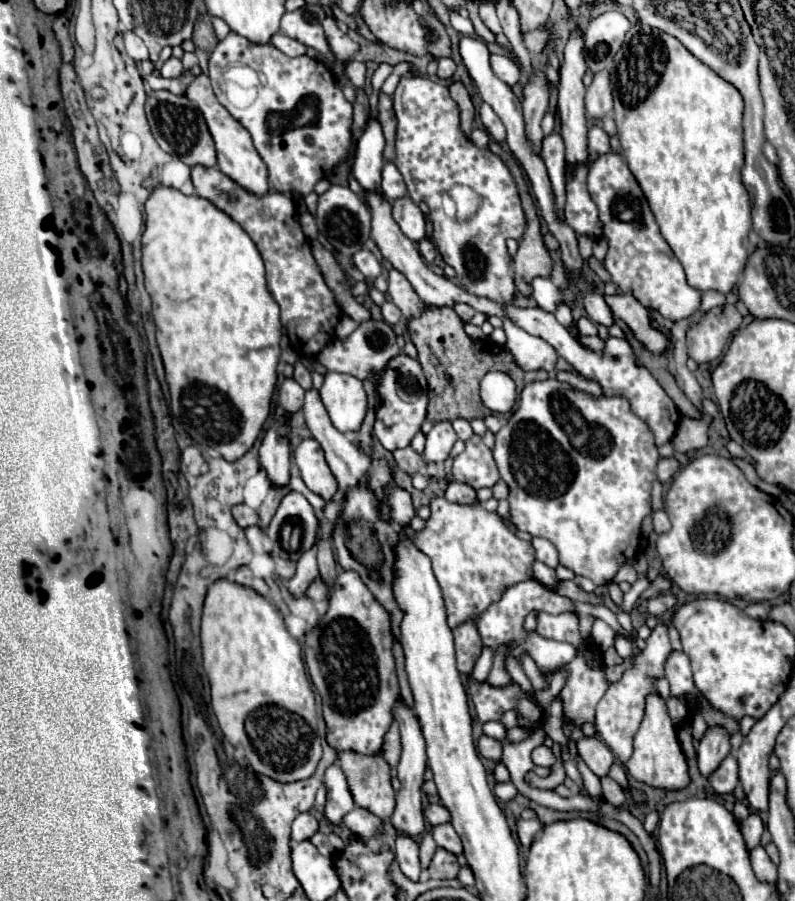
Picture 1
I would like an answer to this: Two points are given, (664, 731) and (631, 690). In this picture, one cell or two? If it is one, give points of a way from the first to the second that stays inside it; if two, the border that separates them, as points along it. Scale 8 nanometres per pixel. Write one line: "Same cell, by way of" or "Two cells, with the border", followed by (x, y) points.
Two cells, with the border (624, 765), (629, 761), (634, 752), (633, 740), (645, 717), (646, 699), (651, 694), (659, 695)

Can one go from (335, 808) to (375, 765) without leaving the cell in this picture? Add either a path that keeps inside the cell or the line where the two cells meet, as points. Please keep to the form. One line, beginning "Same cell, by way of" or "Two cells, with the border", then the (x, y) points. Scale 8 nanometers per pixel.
Two cells, with the border (337, 762), (343, 774), (345, 774), (356, 807)

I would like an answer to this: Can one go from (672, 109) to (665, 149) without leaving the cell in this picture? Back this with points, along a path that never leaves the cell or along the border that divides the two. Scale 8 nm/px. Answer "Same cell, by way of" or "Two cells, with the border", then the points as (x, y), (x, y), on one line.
Same cell, by way of (656, 134)

